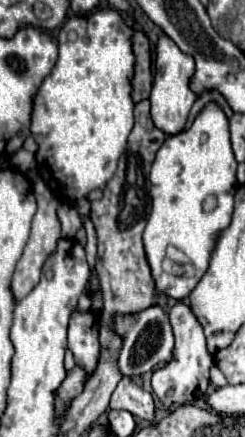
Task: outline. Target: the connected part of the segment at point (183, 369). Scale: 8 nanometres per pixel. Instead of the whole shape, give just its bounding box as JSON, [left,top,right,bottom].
[152,300,214,406]

